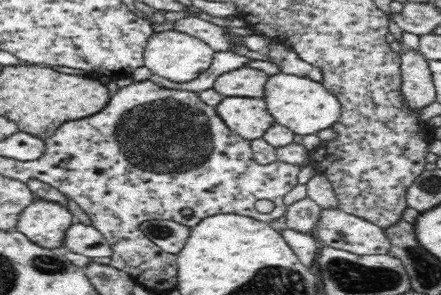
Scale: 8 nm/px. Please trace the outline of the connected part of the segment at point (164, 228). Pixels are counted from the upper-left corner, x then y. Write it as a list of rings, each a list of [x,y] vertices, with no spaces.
[[[151,220],[141,224],[140,230],[160,250],[173,256],[181,253],[190,236],[190,227],[171,220]]]

